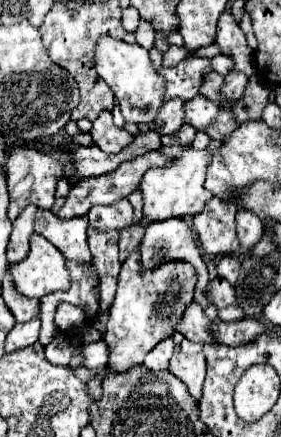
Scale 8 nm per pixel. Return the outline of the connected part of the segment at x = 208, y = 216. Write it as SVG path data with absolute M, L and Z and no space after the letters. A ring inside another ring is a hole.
M212 198L202 214L194 216L192 228L198 234L206 254L232 254L240 248L236 238L236 206L226 206L220 198Z

